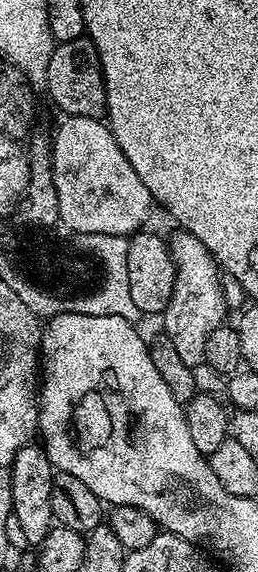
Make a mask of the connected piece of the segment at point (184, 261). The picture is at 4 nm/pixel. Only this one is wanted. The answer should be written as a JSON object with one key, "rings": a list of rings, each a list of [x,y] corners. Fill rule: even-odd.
{"rings":[[[185,231],[169,234],[168,244],[172,261],[176,267],[176,283],[172,287],[172,299],[165,313],[161,314],[161,328],[172,339],[180,359],[191,366],[205,361],[204,343],[208,343],[208,335],[216,331],[227,320],[226,293],[222,290],[220,266],[214,256],[196,239],[196,235]]]}

